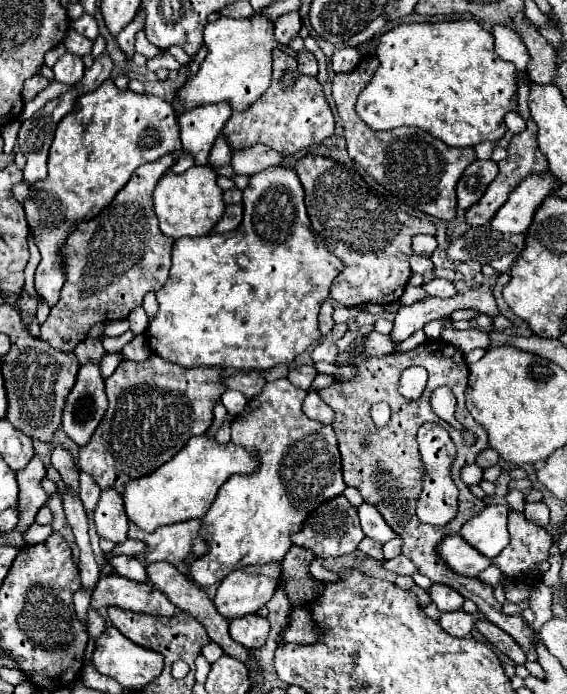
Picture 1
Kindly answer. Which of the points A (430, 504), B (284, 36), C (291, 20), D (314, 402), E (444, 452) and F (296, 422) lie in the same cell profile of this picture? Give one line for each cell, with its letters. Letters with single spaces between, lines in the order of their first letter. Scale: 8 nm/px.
A E
B C
D
F

